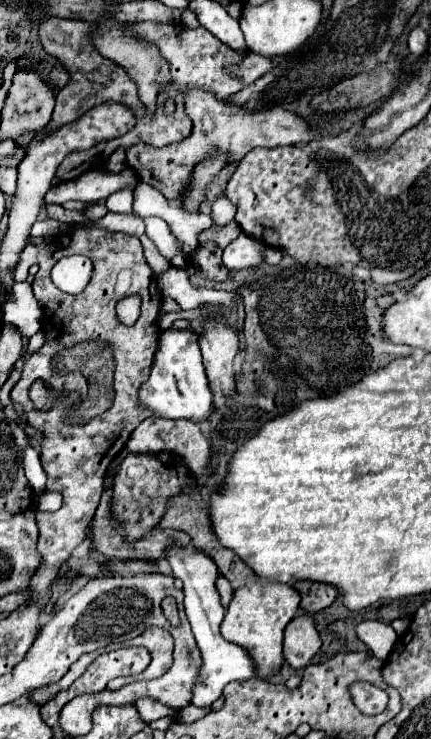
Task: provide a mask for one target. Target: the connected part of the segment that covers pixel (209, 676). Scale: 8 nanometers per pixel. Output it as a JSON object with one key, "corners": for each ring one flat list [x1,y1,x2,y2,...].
{"corners":[[178,543,168,547,164,559,170,563,174,577,182,579,182,583,184,583,186,615,188,615,188,621,192,623,192,633,196,637,196,645,204,659,204,665,200,669,200,683,194,685,192,703,196,707,210,707,222,695,222,689,230,681,244,681,244,679,256,677,254,659,244,647,226,641,220,633,220,625,224,619,224,607,222,607,220,595,216,591,216,579,218,579,216,563,204,551,200,551,200,549,190,551]]}

